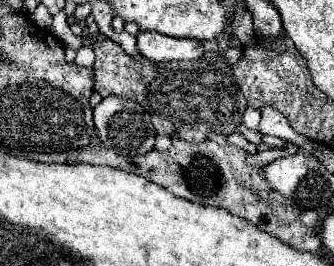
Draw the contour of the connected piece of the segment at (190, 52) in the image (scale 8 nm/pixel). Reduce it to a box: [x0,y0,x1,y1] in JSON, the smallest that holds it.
[137,31,203,61]

